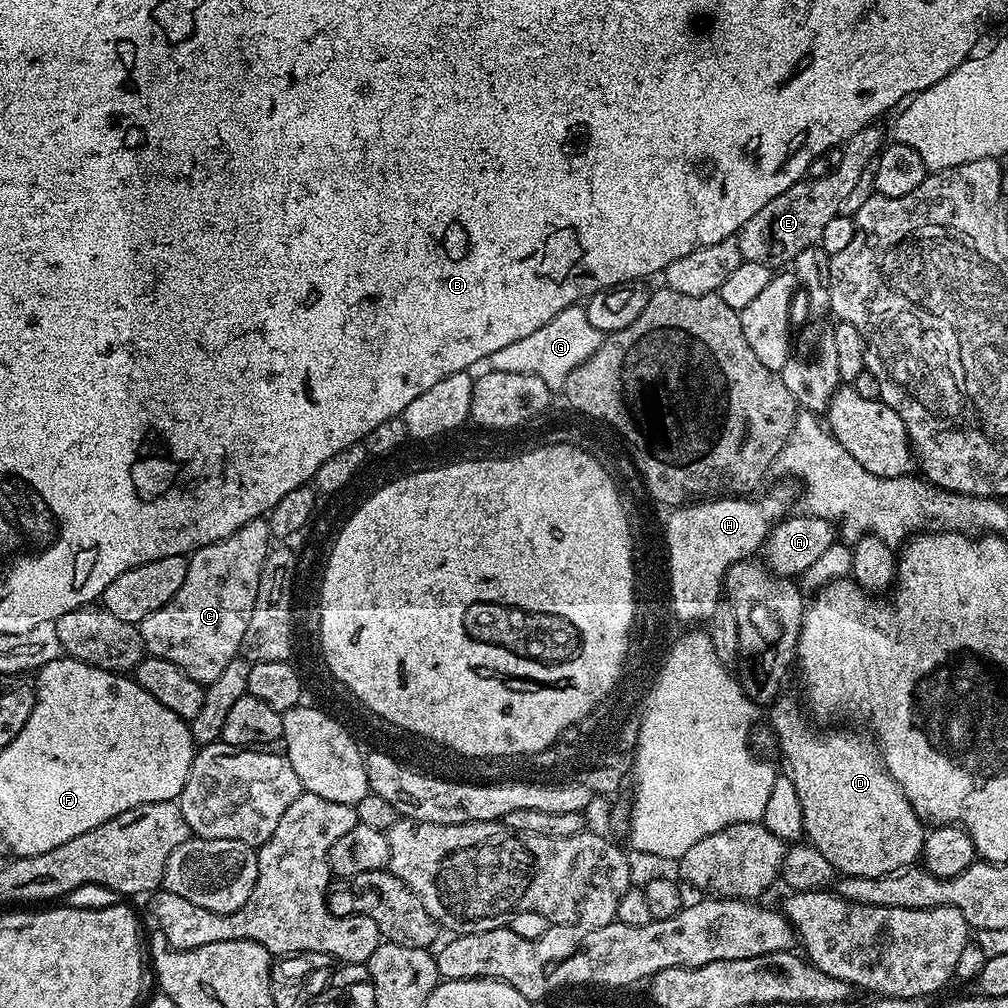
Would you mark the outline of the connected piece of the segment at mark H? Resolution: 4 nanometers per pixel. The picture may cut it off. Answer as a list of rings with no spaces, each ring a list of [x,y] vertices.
[[[776,488],[772,494],[761,500],[760,504],[756,500],[748,500],[752,498],[708,498],[703,502],[692,502],[687,506],[680,506],[675,509],[676,512],[672,517],[667,517],[666,520],[666,588],[670,593],[670,612],[677,616],[682,623],[688,624],[684,626],[696,626],[701,622],[707,622],[711,620],[714,610],[722,603],[722,593],[724,590],[724,575],[728,572],[728,568],[732,564],[736,564],[739,560],[747,560],[753,555],[752,552],[757,551],[758,546],[763,545],[766,539],[766,524],[764,528],[764,516],[776,516],[772,518],[780,518],[789,511],[788,502],[792,496],[792,492],[788,488]]]

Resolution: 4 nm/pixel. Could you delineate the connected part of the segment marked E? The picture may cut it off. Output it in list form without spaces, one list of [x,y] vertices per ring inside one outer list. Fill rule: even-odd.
[[[876,122],[870,123],[850,137],[843,145],[842,160],[832,173],[817,180],[799,180],[790,186],[790,190],[778,194],[778,198],[762,206],[762,210],[758,210],[758,214],[754,214],[754,218],[750,218],[750,222],[740,228],[738,243],[741,257],[744,260],[762,260],[772,266],[784,266],[792,262],[802,250],[819,245],[822,230],[826,230],[831,219],[840,215],[842,202],[846,202],[862,170],[866,170],[866,166],[873,163],[885,147],[886,139],[880,126]]]

